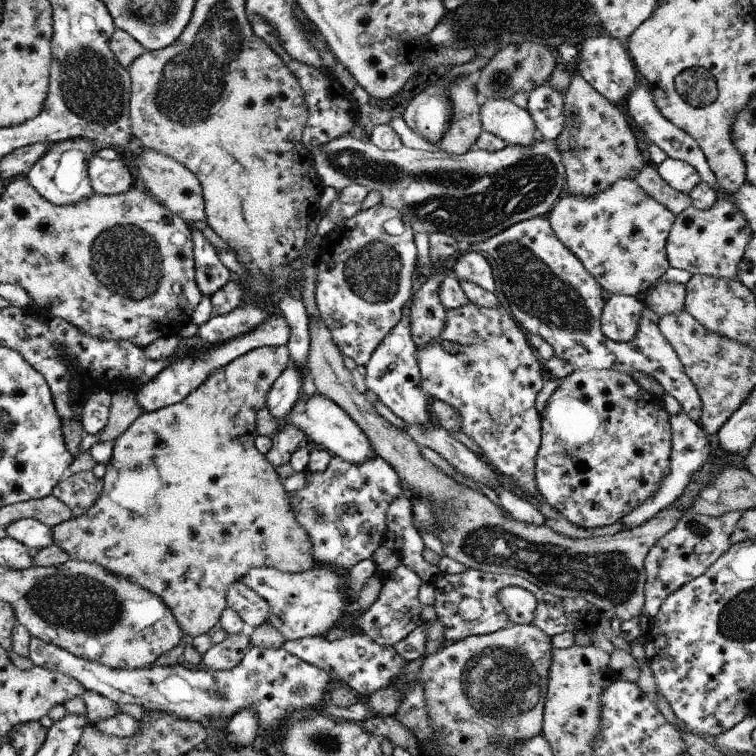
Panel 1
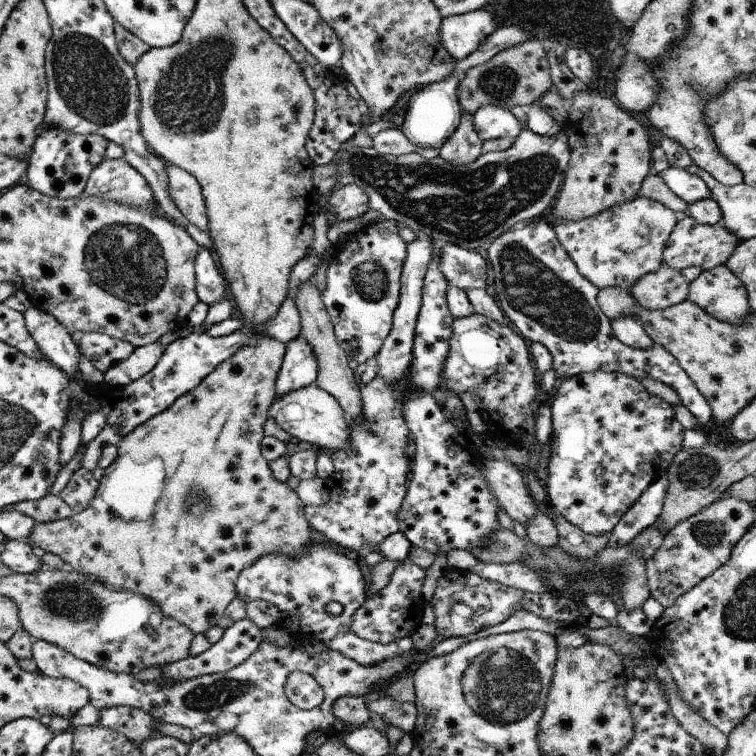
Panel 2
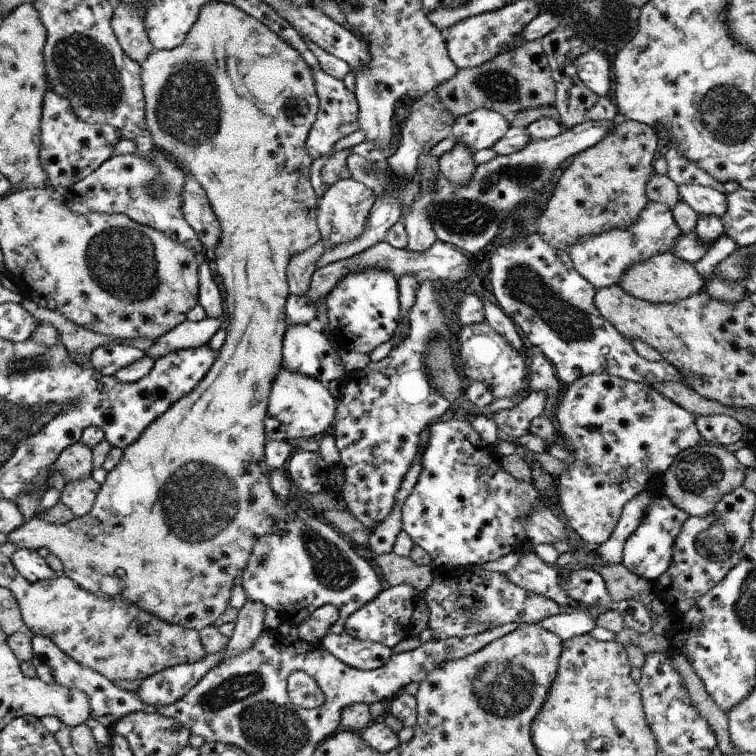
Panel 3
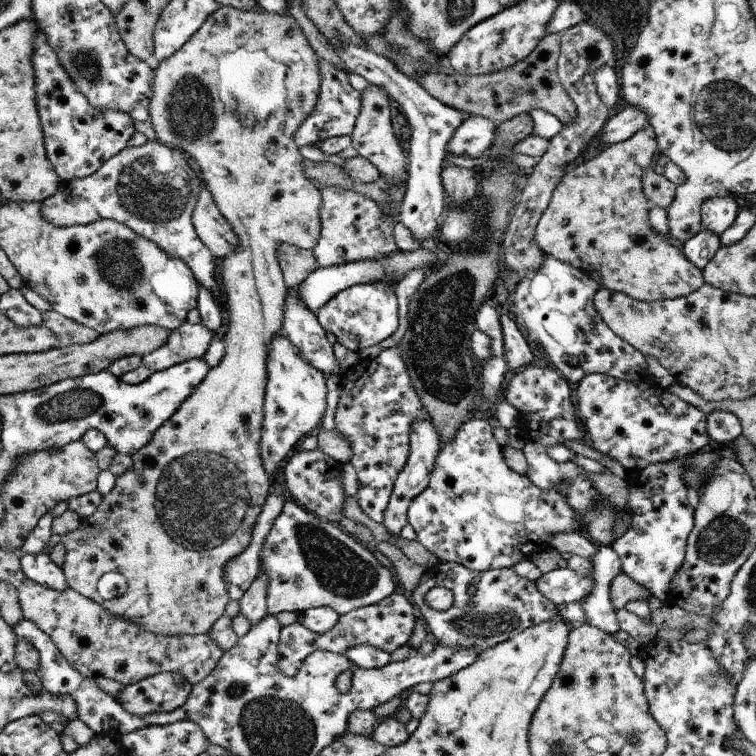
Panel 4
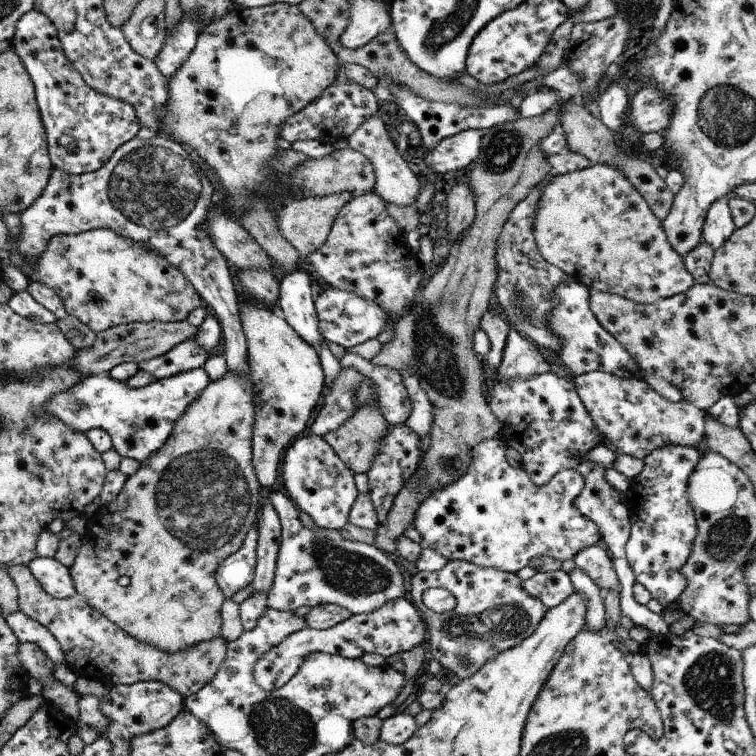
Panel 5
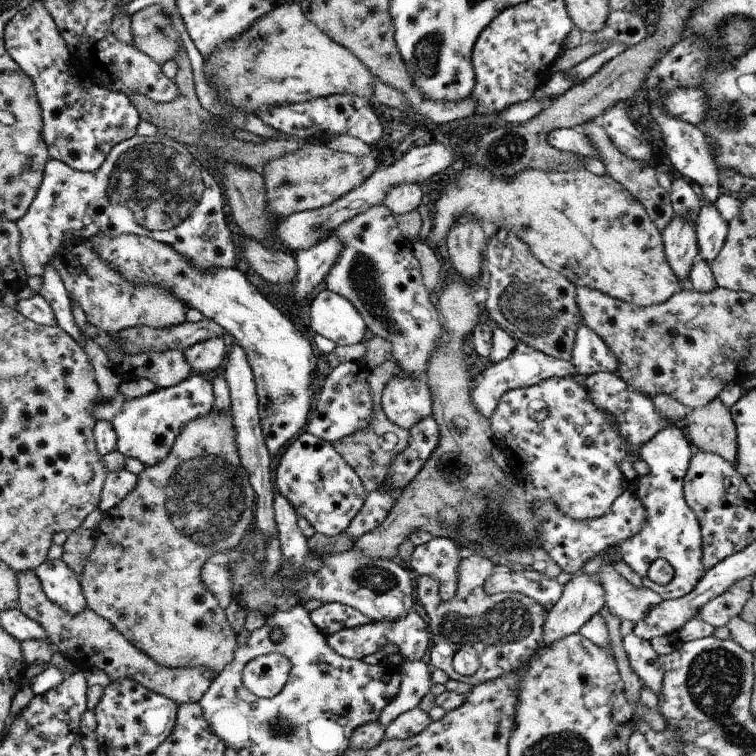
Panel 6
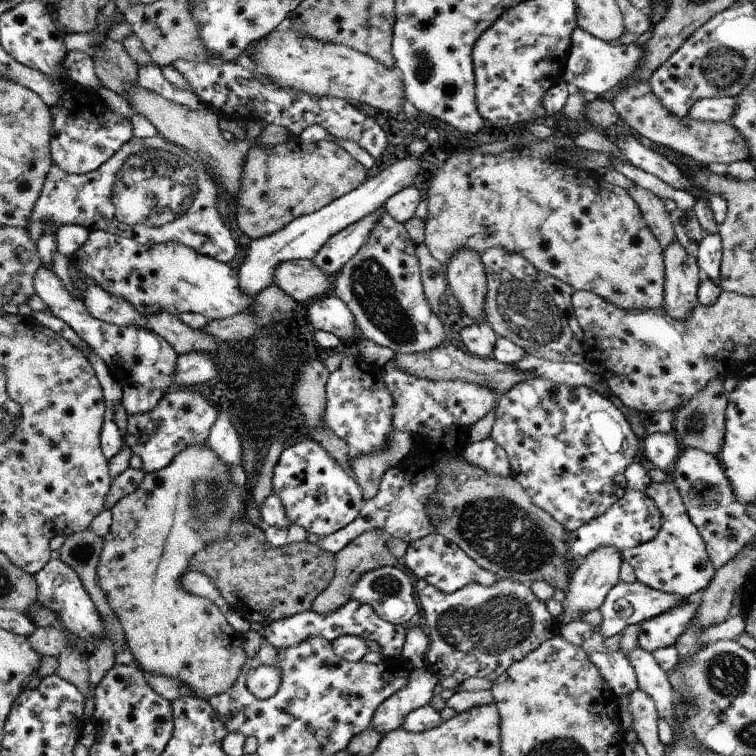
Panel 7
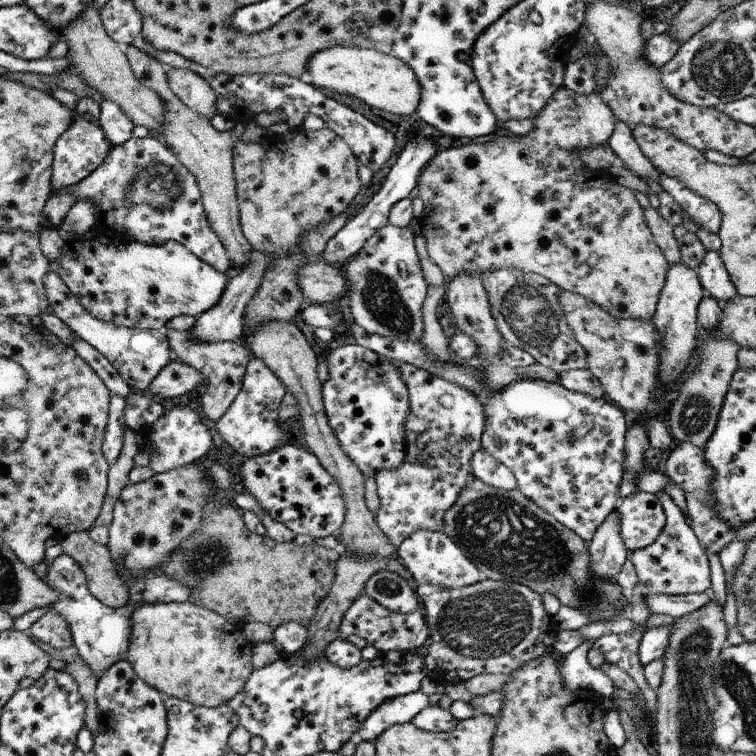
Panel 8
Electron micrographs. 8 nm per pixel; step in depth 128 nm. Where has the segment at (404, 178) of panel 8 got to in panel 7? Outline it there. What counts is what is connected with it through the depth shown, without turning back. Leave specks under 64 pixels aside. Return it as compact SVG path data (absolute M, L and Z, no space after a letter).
M382 206L374 214L364 216L358 222L350 224L344 230L331 236L320 248L318 254L312 258L314 266L318 266L324 274L335 276L344 264L362 248L364 242L368 240L370 231L376 226L384 212L387 211Z

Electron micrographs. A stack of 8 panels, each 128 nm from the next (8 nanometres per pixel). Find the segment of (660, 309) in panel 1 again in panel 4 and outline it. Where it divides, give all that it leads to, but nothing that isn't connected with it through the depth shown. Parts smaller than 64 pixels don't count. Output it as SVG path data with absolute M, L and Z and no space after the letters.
M648 125L628 140L611 144L591 160L567 172L553 190L550 204L536 227L535 241L544 255L551 255L581 269L598 280L602 288L625 293L633 300L651 302L678 299L701 288L705 284L703 270L690 262L682 249L672 247L662 236L658 236L648 222L648 212L652 206L642 190L642 176L650 168L656 148L657 136L654 128Z

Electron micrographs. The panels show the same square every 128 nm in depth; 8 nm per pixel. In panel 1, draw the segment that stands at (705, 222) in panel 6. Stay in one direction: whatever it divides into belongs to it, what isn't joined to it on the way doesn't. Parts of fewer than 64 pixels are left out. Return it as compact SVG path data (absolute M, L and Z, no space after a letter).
M667 157L664 162L656 167L658 174L662 176L662 180L682 194L690 194L701 181L696 168L681 160Z

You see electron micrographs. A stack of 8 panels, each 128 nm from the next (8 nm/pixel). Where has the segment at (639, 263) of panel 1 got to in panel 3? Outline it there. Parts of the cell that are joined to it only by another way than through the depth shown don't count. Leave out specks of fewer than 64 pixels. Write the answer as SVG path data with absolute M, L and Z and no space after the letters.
M648 201L644 210L638 214L638 220L626 228L614 228L610 232L602 232L598 236L582 236L576 244L568 248L568 256L574 268L594 288L606 288L617 284L620 276L634 264L644 262L652 256L674 250L676 240L680 238L681 230L674 220L672 209L667 205Z

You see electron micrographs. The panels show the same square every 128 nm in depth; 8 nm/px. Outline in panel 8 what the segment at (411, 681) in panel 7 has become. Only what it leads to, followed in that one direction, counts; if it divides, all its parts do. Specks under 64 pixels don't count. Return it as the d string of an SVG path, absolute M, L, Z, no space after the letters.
M420 689L406 696L386 699L363 722L359 729L359 738L368 742L374 741L386 728L411 722L412 718L420 714L428 704L428 696Z

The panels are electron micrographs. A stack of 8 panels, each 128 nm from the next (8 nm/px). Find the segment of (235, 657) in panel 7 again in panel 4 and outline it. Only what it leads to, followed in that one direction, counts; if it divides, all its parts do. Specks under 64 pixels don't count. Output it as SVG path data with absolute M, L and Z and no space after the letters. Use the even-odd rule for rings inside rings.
M221 7L218 8L213 14L210 14L204 24L200 26L200 29L173 55L169 58L166 58L163 62L153 65L153 76L151 81L151 98L149 99L148 111L149 118L155 131L156 139L162 145L168 145L169 148L178 149L184 152L186 155L192 157L193 162L196 162L200 166L199 172L202 176L202 182L204 186L209 190L212 194L212 199L216 204L216 207L220 210L223 218L228 222L228 225L232 228L233 234L237 237L237 246L233 250L232 253L229 253L225 256L224 259L219 260L219 278L220 278L220 288L222 288L222 296L223 296L223 307L224 310L228 311L228 330L226 330L226 336L224 338L225 342L225 354L223 360L220 360L220 363L217 367L213 367L209 370L208 375L200 382L200 385L194 390L194 393L184 400L183 404L180 404L180 407L170 416L170 419L162 424L153 434L151 441L142 449L140 449L136 454L132 456L132 465L129 470L126 470L122 475L119 475L116 478L116 486L112 488L112 492L110 494L106 494L103 497L103 503L99 505L98 511L95 515L91 515L89 518L83 519L80 522L80 528L76 530L76 532L70 532L70 534L65 534L61 538L61 542L64 542L64 546L66 546L66 558L64 564L61 566L64 576L67 580L68 587L72 588L76 592L82 594L82 596L90 598L90 600L100 602L105 609L108 609L108 612L111 612L112 616L120 616L120 618L124 618L124 620L129 620L134 622L134 624L138 624L140 628L144 628L146 632L150 632L150 634L164 634L164 636L178 636L183 634L205 634L210 632L214 622L220 618L224 614L224 608L226 608L226 603L231 600L228 594L228 584L224 582L224 578L222 578L222 572L224 572L224 566L238 556L238 554L242 554L248 546L250 546L250 540L252 540L252 528L254 528L254 524L256 524L256 520L258 516L263 512L263 507L265 506L267 497L269 496L270 486L272 485L272 477L270 477L266 470L264 469L262 458L261 458L261 449L260 449L260 440L263 432L263 407L265 404L265 389L268 379L268 370L267 370L267 359L269 356L269 345L275 340L275 337L281 332L283 328L285 307L287 304L287 297L289 289L286 287L286 284L283 280L283 273L281 267L279 266L277 251L281 245L293 245L300 249L314 249L316 244L318 244L320 236L321 236L321 221L319 218L319 209L321 208L321 188L317 185L316 181L313 177L307 173L307 161L300 154L299 147L295 142L296 132L300 129L300 126L303 126L303 123L313 114L315 107L317 106L319 100L319 89L321 86L321 75L319 74L319 65L317 62L318 56L314 53L314 50L310 47L308 40L305 38L302 30L299 28L299 25L295 22L295 19L288 13L289 16L280 16L274 13L268 13L264 11L262 13L256 13L255 11L244 11L241 9L233 9L230 7ZM108 572L118 572L122 574L124 578L126 578L128 589L126 593L121 596L114 597L109 600L100 599L98 594L98 588L96 588L98 580L108 573Z

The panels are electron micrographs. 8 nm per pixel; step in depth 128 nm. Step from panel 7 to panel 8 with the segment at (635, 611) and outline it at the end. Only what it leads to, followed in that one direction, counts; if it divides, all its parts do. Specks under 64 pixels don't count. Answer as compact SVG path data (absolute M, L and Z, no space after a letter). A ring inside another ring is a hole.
M710 591L682 596L648 592L644 596L644 602L646 602L651 614L666 614L666 616L672 616L672 618L676 619L704 608L713 599L711 596L712 593ZM592 639L589 642L583 642L563 658L560 676L570 690L592 690L608 698L608 696L616 695L612 680L602 670L592 668L586 658L591 649L588 645L592 645L594 641Z

